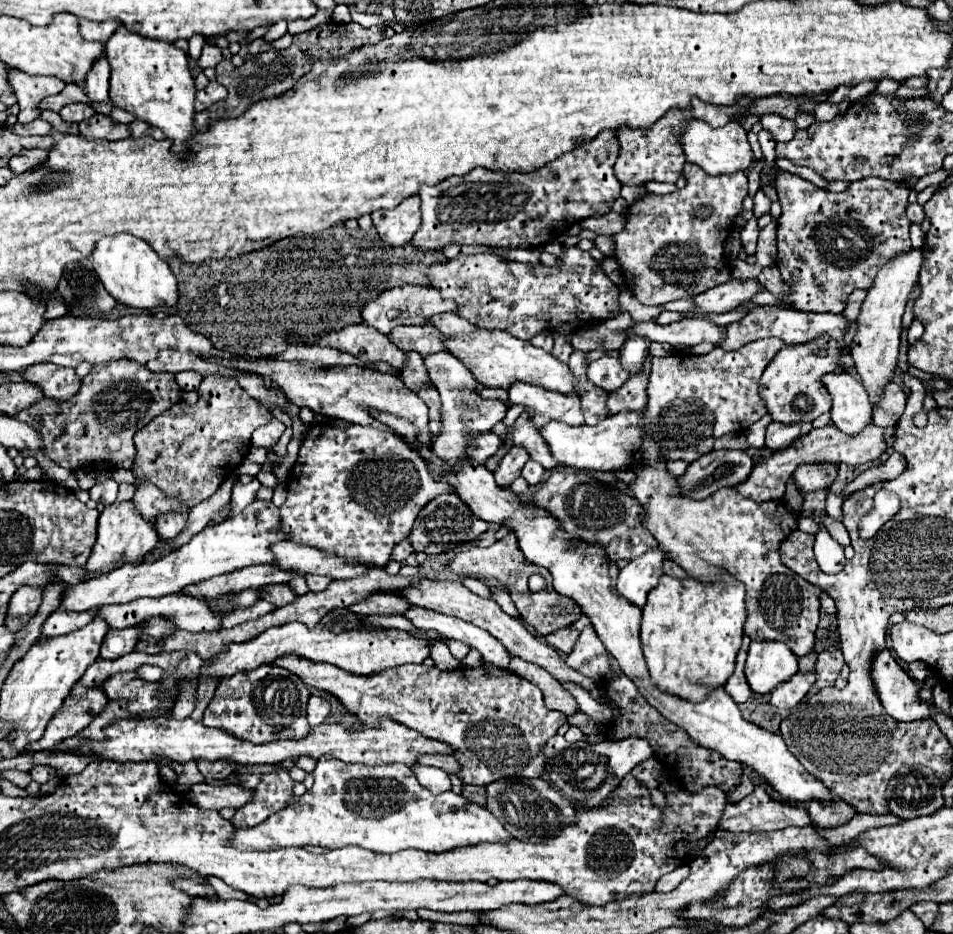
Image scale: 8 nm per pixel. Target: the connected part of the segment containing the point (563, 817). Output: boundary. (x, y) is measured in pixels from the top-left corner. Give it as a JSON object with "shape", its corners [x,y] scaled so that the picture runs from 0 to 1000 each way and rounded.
{"shape":[[[526,833],[522,837],[515,837],[509,842],[511,861],[509,865],[515,867],[515,872],[532,884],[532,889],[542,899],[551,901],[566,901],[570,897],[578,897],[591,889],[591,884],[601,880],[601,861],[595,857],[595,852],[589,846],[582,846],[578,837],[572,837],[568,833],[553,835],[553,833]]]}

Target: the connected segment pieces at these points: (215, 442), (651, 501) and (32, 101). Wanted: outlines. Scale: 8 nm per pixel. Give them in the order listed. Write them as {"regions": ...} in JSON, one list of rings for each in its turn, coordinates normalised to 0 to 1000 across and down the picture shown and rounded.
{"regions":[[[[217,403],[209,415],[207,433],[184,433],[179,439],[171,441],[169,445],[161,448],[152,458],[142,465],[144,471],[144,486],[139,505],[144,510],[143,518],[156,516],[167,520],[173,529],[190,533],[198,544],[217,535],[236,512],[247,507],[253,495],[259,490],[263,480],[263,463],[284,450],[284,441],[278,433],[263,426],[247,405],[232,405],[232,403]]],[[[679,467],[675,482],[671,482],[671,486],[675,488],[666,488],[666,495],[673,493],[683,493],[683,497],[666,497],[662,503],[668,507],[668,514],[664,518],[660,518],[664,531],[673,537],[673,542],[677,544],[677,552],[675,552],[675,563],[687,574],[687,578],[692,580],[692,587],[698,589],[702,593],[702,597],[706,602],[710,602],[725,619],[733,621],[733,623],[750,623],[754,619],[754,610],[765,612],[773,623],[778,623],[784,630],[784,666],[782,666],[782,679],[788,685],[805,685],[805,687],[822,687],[828,692],[828,696],[834,702],[845,702],[847,698],[853,696],[855,692],[855,675],[859,668],[859,638],[861,638],[861,630],[853,627],[849,623],[845,623],[843,619],[838,619],[834,612],[826,610],[826,606],[820,604],[817,597],[817,582],[822,576],[826,576],[828,570],[836,567],[838,563],[838,552],[845,555],[853,555],[859,561],[859,570],[857,570],[857,602],[861,606],[861,610],[866,615],[878,615],[885,610],[887,606],[887,595],[885,595],[885,585],[872,576],[872,572],[868,570],[868,565],[864,563],[864,552],[868,550],[866,546],[866,535],[870,529],[870,522],[864,525],[855,525],[855,527],[838,527],[843,531],[843,542],[838,548],[832,548],[824,542],[824,535],[805,535],[805,537],[790,537],[788,533],[780,533],[778,529],[773,529],[773,525],[769,522],[759,522],[752,529],[748,529],[742,535],[723,535],[717,533],[712,529],[704,529],[704,525],[700,525],[700,520],[704,520],[704,510],[698,503],[698,495],[692,488],[692,478],[689,473]]],[[[9,73],[12,75],[12,92],[18,103],[18,111],[22,120],[18,122],[20,133],[35,131],[41,126],[41,109],[49,103],[62,101],[68,94],[68,88],[58,84],[58,81],[28,81],[22,75]]]]}

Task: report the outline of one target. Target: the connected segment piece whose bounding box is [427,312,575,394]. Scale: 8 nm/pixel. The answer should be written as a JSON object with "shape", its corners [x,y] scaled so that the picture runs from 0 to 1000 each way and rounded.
{"shape":[[[459,336],[452,340],[452,345],[448,345],[452,349],[456,349],[465,362],[465,370],[467,375],[471,375],[477,383],[482,383],[486,388],[486,392],[496,400],[496,405],[501,409],[505,409],[511,415],[528,415],[534,418],[534,413],[538,409],[557,409],[557,411],[566,411],[574,418],[580,420],[589,420],[589,422],[601,422],[601,400],[597,396],[595,390],[589,390],[580,379],[561,373],[557,366],[545,364],[532,355],[526,353],[507,353],[503,349],[494,349],[490,343],[482,340],[480,336]]]}

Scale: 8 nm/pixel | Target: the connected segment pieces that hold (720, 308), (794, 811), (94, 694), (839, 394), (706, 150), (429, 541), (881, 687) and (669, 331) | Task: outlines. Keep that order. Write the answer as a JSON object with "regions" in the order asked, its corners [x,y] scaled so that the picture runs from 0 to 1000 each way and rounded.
{"regions":[[[[767,300],[763,304],[750,306],[733,317],[727,319],[727,325],[731,328],[733,334],[738,336],[759,336],[759,334],[767,334],[769,330],[773,330],[775,325],[784,323],[790,319],[790,315],[794,315],[794,310],[799,310],[801,306],[796,304],[796,300]]],[[[799,842],[773,861],[763,861],[754,887],[765,891],[805,891],[828,884],[849,884],[851,876],[845,865],[811,857]]],[[[79,732],[79,739],[75,739],[66,756],[56,764],[54,773],[49,775],[45,790],[41,794],[30,797],[28,803],[30,805],[51,803],[64,792],[83,786],[87,779],[95,775],[100,764],[104,764],[104,760],[108,760],[110,754],[112,745],[106,737],[87,737],[85,732]]],[[[891,398],[868,400],[861,405],[864,413],[874,426],[872,452],[887,465],[899,465],[914,452],[914,430],[906,411]]],[[[725,128],[721,133],[721,139],[717,141],[715,154],[717,154],[721,171],[736,178],[746,188],[780,184],[790,173],[790,163],[788,163],[788,156],[784,152],[784,141],[778,137],[778,133],[773,128],[765,131],[759,137],[746,137],[746,135],[742,135],[742,131]]],[[[475,527],[463,529],[461,533],[454,533],[442,548],[440,555],[435,557],[433,572],[429,574],[435,591],[446,591],[446,593],[463,593],[469,591],[482,582],[490,582],[501,578],[507,570],[513,567],[513,561],[498,555],[494,546],[484,537],[484,533]]],[[[924,696],[918,702],[914,724],[927,758],[939,771],[958,773],[979,767],[979,758],[964,747],[966,734],[954,726],[933,696]]],[[[717,340],[712,345],[694,349],[687,343],[664,347],[658,358],[671,358],[685,366],[700,366],[704,370],[731,370],[736,366],[746,366],[754,370],[761,362],[761,351],[748,347],[746,343]]]]}

